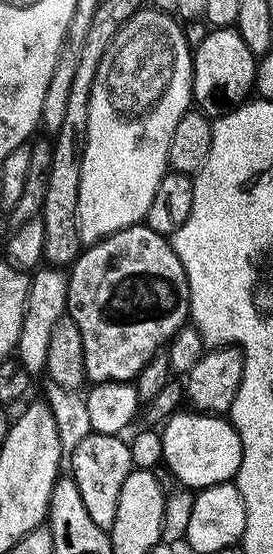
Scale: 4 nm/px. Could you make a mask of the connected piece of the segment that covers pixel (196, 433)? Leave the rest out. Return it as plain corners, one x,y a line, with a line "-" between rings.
181,409
160,428
163,463
180,486
200,489
228,483
234,478
243,457
243,445
232,422
220,414

